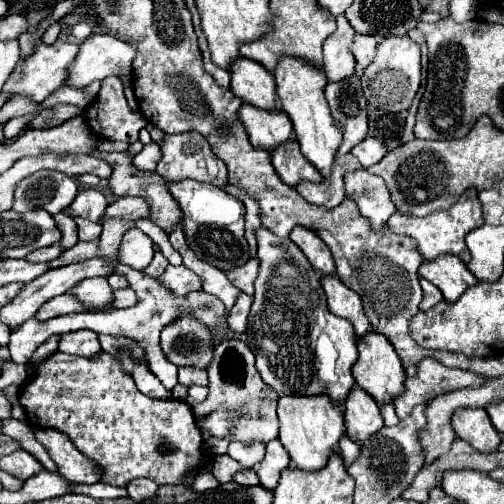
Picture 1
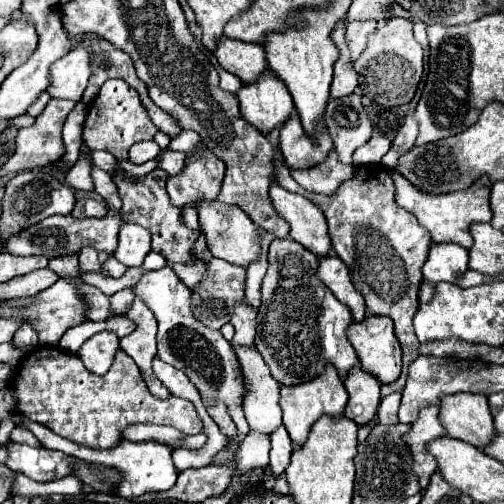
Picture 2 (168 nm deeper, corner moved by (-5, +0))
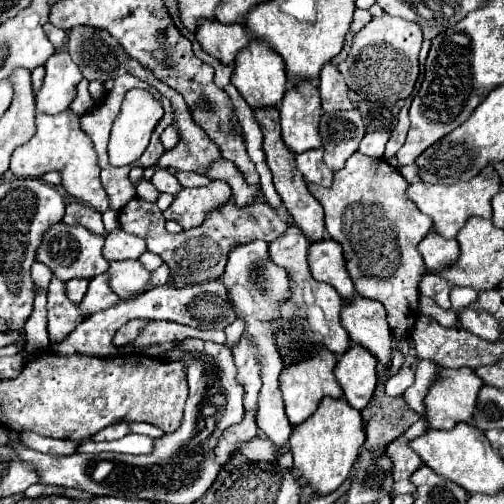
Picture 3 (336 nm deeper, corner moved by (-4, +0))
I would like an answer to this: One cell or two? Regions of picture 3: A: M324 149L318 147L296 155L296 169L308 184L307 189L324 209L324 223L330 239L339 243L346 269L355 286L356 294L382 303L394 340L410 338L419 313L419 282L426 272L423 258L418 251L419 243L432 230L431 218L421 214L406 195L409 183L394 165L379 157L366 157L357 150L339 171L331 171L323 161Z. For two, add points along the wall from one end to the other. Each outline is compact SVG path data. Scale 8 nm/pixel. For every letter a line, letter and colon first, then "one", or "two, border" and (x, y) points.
A: two, border (334, 172), (329, 186), (325, 187), (315, 183), (308, 184)

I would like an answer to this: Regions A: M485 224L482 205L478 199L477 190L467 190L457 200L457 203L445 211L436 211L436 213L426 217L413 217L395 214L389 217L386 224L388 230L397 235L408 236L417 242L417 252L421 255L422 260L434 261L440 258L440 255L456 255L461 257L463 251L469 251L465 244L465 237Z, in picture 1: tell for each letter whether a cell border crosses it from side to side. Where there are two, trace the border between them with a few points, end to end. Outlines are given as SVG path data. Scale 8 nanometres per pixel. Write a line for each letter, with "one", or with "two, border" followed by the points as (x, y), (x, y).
A: one

